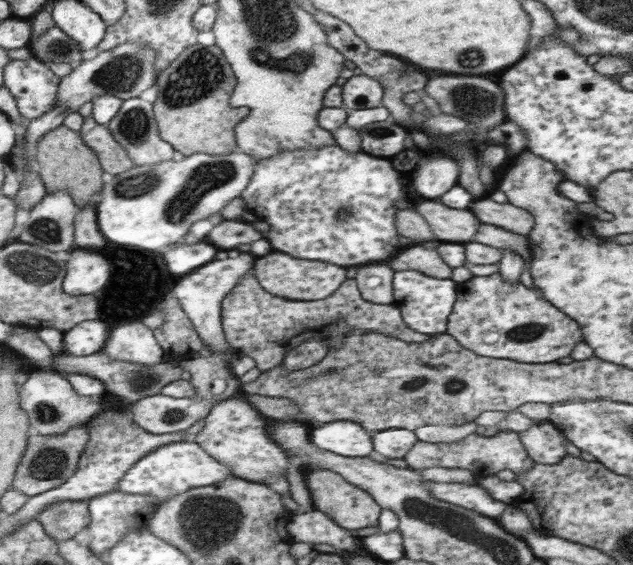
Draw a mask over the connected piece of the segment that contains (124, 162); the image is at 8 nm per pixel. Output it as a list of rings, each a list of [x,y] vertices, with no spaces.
[[[92,116],[84,118],[83,128],[80,130],[85,142],[96,154],[101,154],[105,162],[107,176],[124,174],[130,167],[136,167],[130,154],[124,146],[116,142],[111,130],[106,125],[97,124]]]

